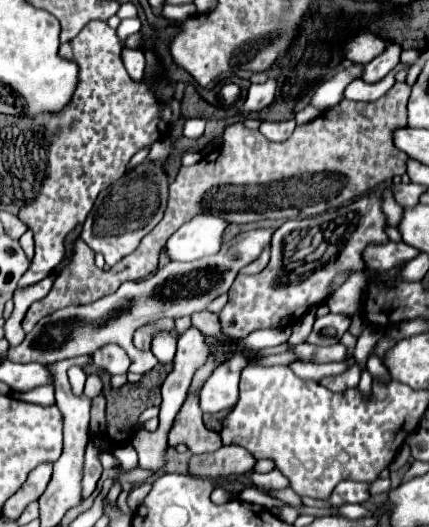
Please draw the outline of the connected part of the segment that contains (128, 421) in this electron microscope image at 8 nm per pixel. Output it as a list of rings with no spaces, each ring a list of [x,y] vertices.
[[[169,363],[157,365],[155,369],[147,371],[147,373],[141,377],[139,383],[135,383],[135,385],[127,383],[127,385],[123,385],[123,387],[119,387],[119,389],[113,389],[110,386],[110,376],[108,373],[102,369],[97,369],[93,364],[84,367],[84,371],[87,375],[95,372],[100,375],[102,379],[104,379],[104,376],[107,376],[107,381],[105,381],[105,387],[103,389],[105,396],[109,393],[109,397],[107,397],[107,407],[109,407],[109,413],[111,413],[111,415],[117,415],[117,417],[107,417],[107,427],[109,427],[109,429],[107,429],[107,437],[109,437],[111,441],[115,441],[115,443],[125,441],[125,439],[127,439],[127,433],[129,433],[129,429],[131,429],[131,425],[139,419],[139,415],[141,415],[147,407],[157,405],[157,403],[155,403],[155,397],[157,397],[157,395],[159,395],[159,403],[161,403],[161,393],[159,393],[159,389],[161,389],[161,383],[163,383],[163,379],[167,377],[169,369],[171,369]]]

